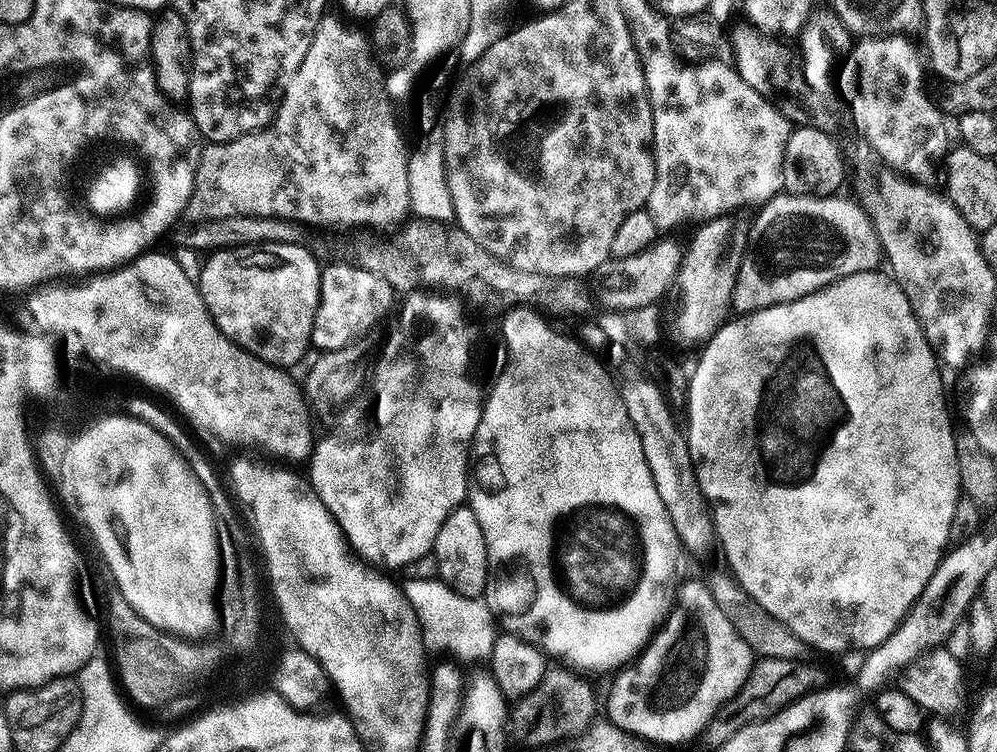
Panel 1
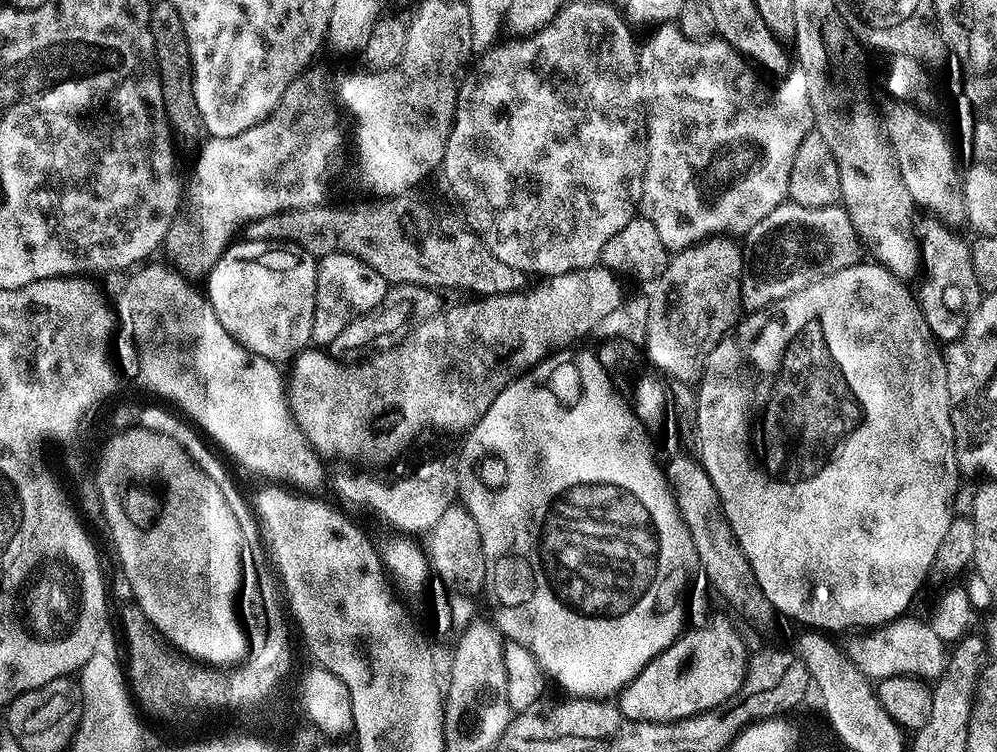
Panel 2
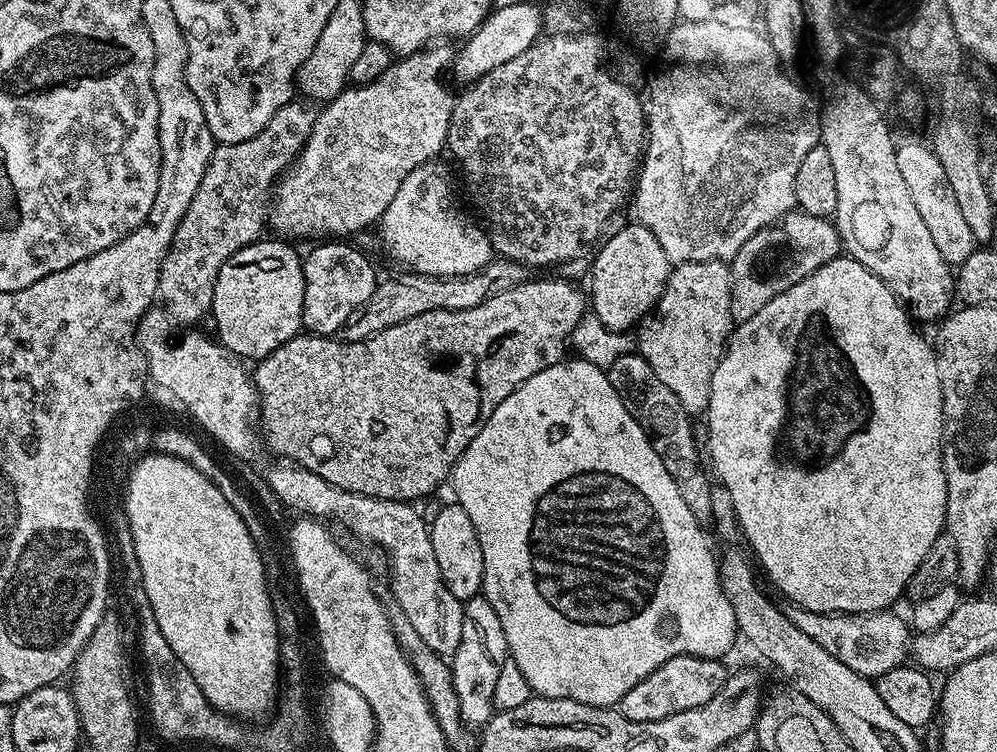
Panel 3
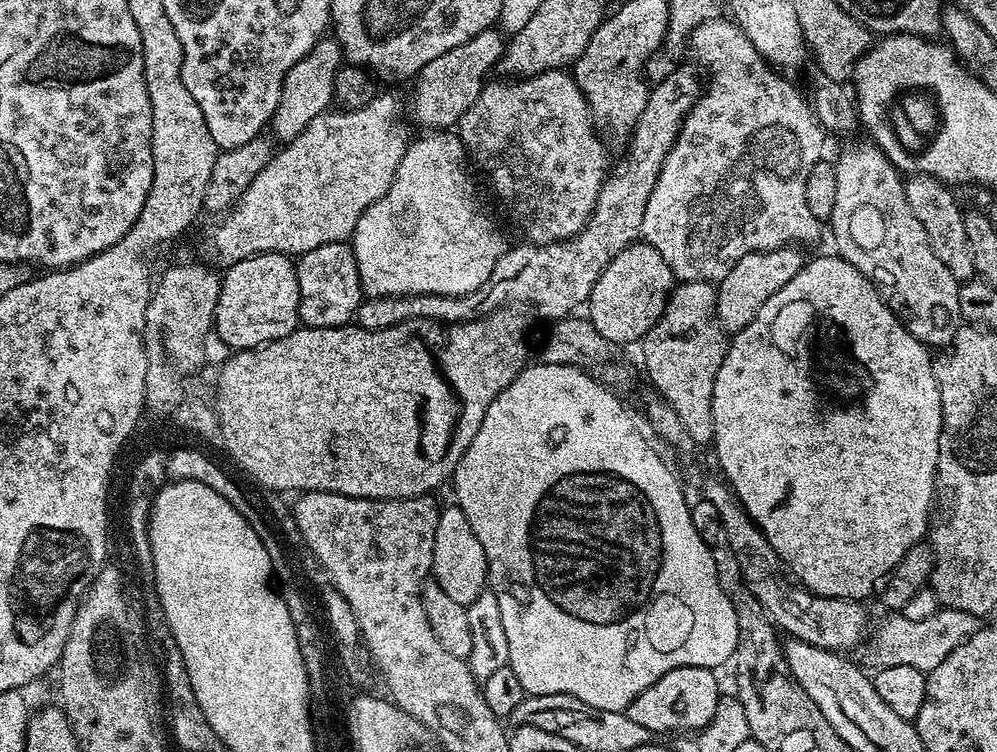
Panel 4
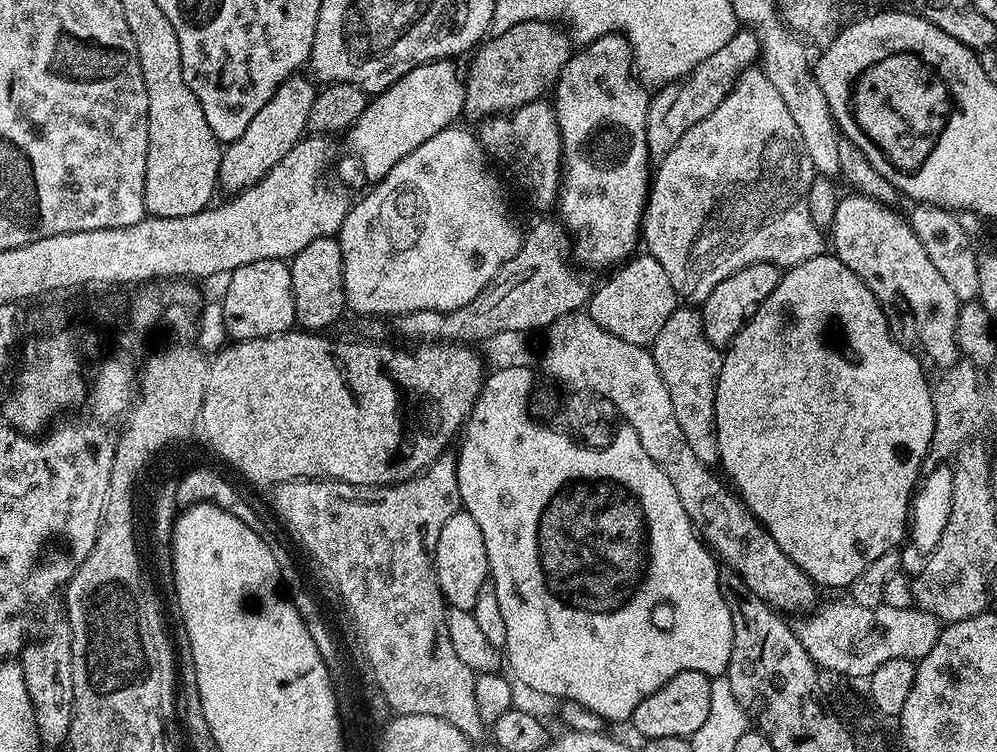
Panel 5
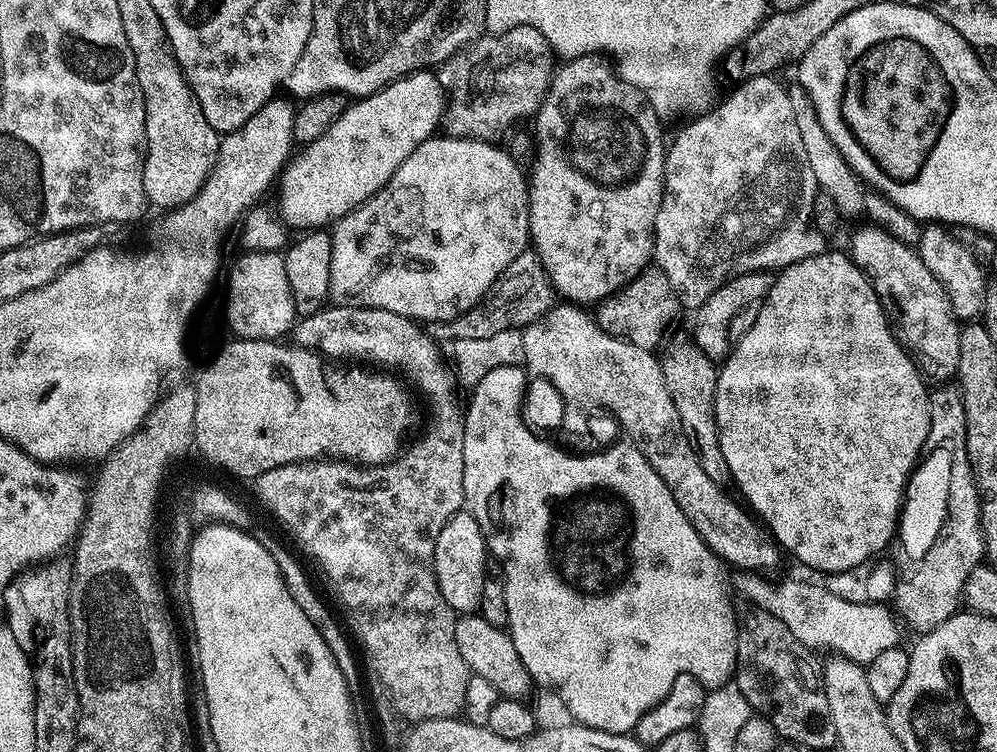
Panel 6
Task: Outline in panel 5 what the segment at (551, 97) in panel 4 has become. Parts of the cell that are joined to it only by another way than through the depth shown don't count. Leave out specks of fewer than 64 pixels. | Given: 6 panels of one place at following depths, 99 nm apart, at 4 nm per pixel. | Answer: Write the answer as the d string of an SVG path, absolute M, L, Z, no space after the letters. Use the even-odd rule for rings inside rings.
M541 98L515 108L513 112L489 116L478 128L478 139L493 161L505 164L516 175L520 188L532 199L536 208L557 203L562 175L562 145L556 109Z

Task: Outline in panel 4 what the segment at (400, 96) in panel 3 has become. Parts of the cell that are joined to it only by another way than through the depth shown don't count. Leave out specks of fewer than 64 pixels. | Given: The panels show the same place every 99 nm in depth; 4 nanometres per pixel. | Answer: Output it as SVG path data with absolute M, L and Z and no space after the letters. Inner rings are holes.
M381 91L361 108L329 110L318 114L318 118L314 118L314 122L310 122L298 138L287 141L281 147L284 149L281 152L279 149L270 158L254 182L250 182L243 194L237 196L236 203L217 219L220 221L209 230L204 240L209 256L207 259L227 270L232 264L263 252L298 258L330 242L345 243L351 237L354 226L358 226L358 218L362 218L364 211L378 202L386 190L390 190L398 162L402 162L409 143L408 128L400 117L400 104L388 92Z

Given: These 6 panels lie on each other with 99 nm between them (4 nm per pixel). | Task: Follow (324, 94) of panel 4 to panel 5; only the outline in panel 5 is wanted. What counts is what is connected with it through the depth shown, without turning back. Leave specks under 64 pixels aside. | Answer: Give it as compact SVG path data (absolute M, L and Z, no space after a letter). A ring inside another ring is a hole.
M297 74L289 80L283 80L270 102L254 114L250 126L246 126L246 134L242 138L231 141L220 153L219 187L228 194L241 192L243 188L254 186L282 158L286 158L289 150L295 146L308 132L310 106L314 106L318 88L307 75Z

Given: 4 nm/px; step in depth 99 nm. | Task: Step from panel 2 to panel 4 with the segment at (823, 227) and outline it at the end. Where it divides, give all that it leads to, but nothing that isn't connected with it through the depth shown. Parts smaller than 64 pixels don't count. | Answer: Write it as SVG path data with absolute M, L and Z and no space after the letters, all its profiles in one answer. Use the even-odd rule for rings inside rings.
M789 246L746 254L746 258L738 261L734 270L726 274L726 278L719 280L716 284L716 313L725 332L741 332L750 326L750 322L754 322L754 314L758 314L758 310L762 310L762 306L766 306L766 302L770 302L770 298L774 298L774 294L778 294L778 290L782 290L782 286L786 286L798 270L802 270L806 256L800 252L803 251L799 247Z

